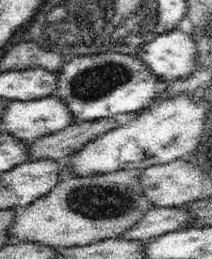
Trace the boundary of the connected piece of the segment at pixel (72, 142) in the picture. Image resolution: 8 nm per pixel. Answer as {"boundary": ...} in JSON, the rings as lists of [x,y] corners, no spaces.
{"boundary":[[[113,117],[71,123],[63,130],[44,135],[32,144],[28,144],[29,161],[33,159],[64,161],[87,142],[93,141],[96,137],[115,129],[117,126],[119,125]]]}

